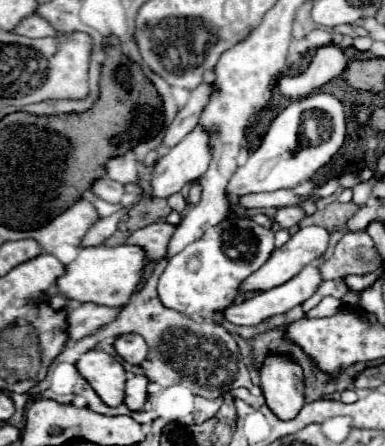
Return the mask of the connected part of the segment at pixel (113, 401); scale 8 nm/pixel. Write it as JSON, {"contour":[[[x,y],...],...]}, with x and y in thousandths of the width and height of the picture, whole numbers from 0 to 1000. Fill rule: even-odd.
{"contour":[[[244,783],[213,796],[197,823],[281,913],[301,913],[322,899],[327,832],[291,796]]]}

